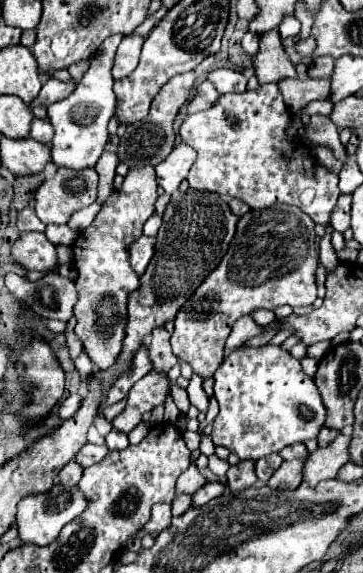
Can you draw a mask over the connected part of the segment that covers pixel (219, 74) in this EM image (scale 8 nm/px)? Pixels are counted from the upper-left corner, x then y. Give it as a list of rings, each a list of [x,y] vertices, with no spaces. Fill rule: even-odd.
[[[216,68],[212,72],[206,74],[206,80],[214,84],[214,88],[220,94],[228,94],[228,92],[244,92],[246,90],[246,78],[230,68]]]

